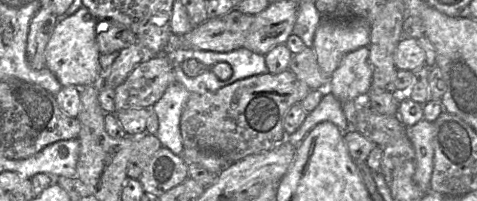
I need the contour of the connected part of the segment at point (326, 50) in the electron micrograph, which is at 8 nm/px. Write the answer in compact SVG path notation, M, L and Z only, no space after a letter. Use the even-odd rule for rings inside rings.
M322 18L313 38L313 50L322 73L331 78L342 58L370 43L371 25L361 18Z

